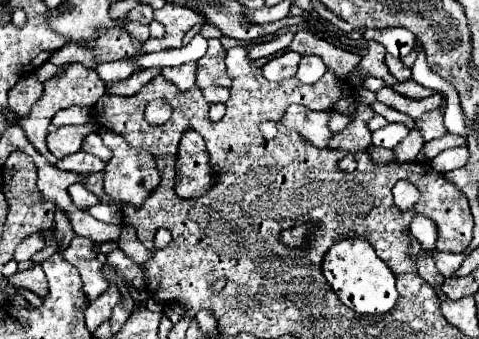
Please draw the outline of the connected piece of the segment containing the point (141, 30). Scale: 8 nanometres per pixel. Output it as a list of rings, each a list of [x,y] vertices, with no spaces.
[[[127,20],[127,22],[125,22],[125,28],[127,28],[127,32],[129,32],[133,38],[137,38],[137,40],[147,40],[147,38],[149,38],[149,26],[145,26],[145,24],[139,24],[139,22],[135,22],[135,20]]]

